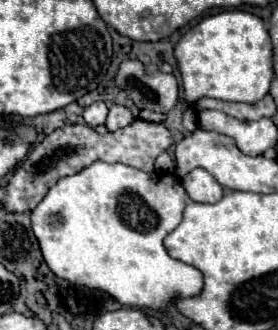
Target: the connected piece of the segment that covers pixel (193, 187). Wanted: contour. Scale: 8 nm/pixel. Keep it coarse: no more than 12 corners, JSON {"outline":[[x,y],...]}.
{"outline":[[195,168],[181,180],[193,202],[215,204],[221,184]]}

